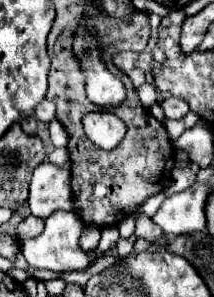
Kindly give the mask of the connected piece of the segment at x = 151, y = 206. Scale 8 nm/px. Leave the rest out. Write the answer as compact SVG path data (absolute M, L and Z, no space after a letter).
M159 192L157 196L151 196L151 198L149 198L145 204L141 204L141 208L139 208L139 210L137 210L133 216L137 218L141 212L145 212L147 216L153 216L153 214L159 210L159 206L163 204L163 200L165 200L165 194L163 194L163 192Z

